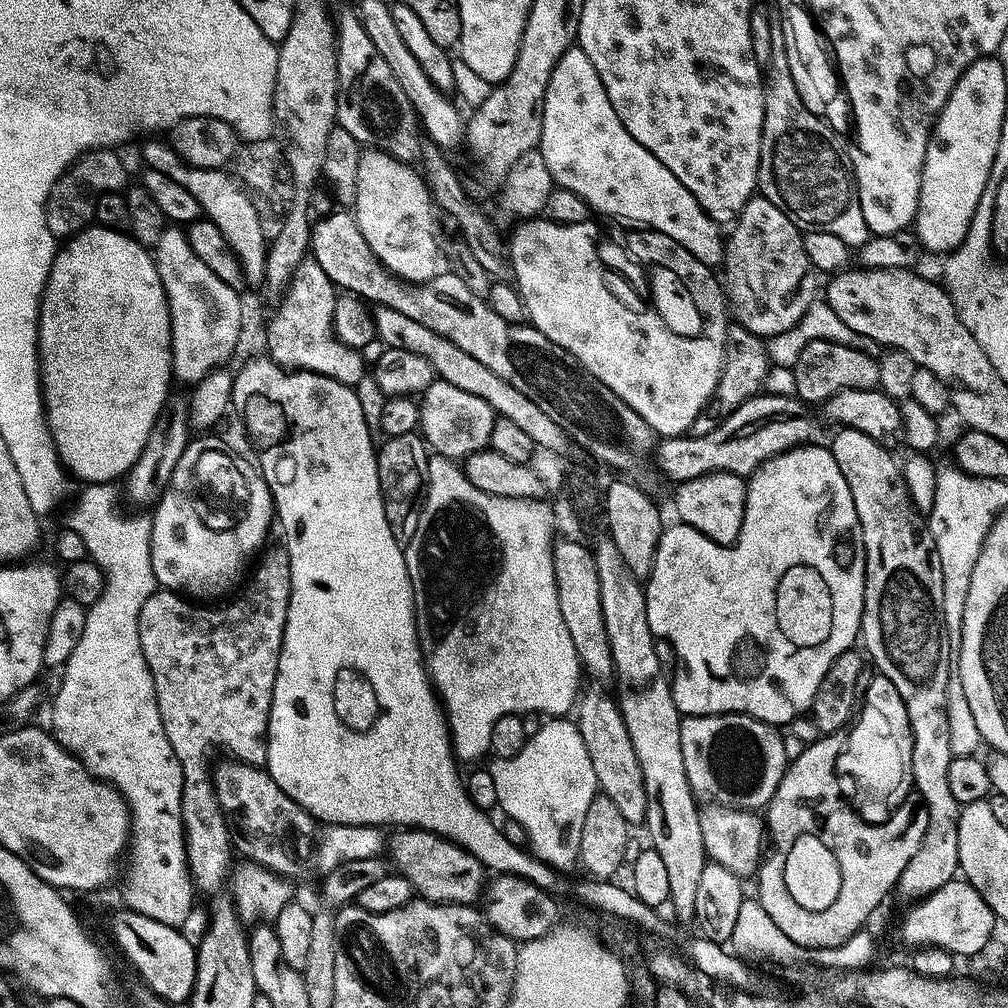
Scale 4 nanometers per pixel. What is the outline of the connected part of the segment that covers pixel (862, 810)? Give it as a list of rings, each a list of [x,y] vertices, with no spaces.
[[[876,674],[873,677],[872,681],[867,681],[862,707],[847,733],[844,753],[838,758],[836,770],[845,781],[852,780],[856,787],[854,807],[860,817],[867,824],[878,825],[887,823],[913,795],[914,734],[898,686],[885,676]]]

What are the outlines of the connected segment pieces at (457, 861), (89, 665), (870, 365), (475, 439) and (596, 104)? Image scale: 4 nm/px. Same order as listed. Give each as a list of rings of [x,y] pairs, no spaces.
[[[420,829],[397,831],[389,841],[395,869],[407,878],[417,895],[432,904],[458,904],[469,907],[479,903],[488,882],[487,869],[472,853],[450,840]]]
[[[94,484],[85,487],[84,493],[80,496],[80,501],[76,504],[76,509],[69,514],[66,520],[67,527],[73,528],[79,536],[86,542],[86,550],[90,560],[101,568],[104,575],[104,592],[98,598],[95,605],[89,607],[88,617],[86,618],[85,632],[82,634],[80,645],[74,650],[73,656],[68,663],[63,666],[62,674],[64,681],[60,684],[60,693],[56,696],[56,705],[52,708],[52,725],[50,731],[55,736],[56,741],[61,744],[67,752],[77,756],[86,766],[86,770],[91,776],[104,781],[117,788],[128,803],[128,810],[132,814],[132,826],[134,829],[134,839],[130,844],[130,856],[132,852],[132,865],[128,868],[128,881],[124,884],[124,900],[129,909],[146,918],[154,918],[154,922],[162,922],[171,928],[180,928],[192,916],[192,907],[196,904],[198,893],[196,885],[192,882],[192,874],[188,871],[188,842],[184,835],[184,815],[182,814],[182,802],[184,801],[184,771],[174,754],[174,746],[170,746],[170,738],[166,738],[166,726],[162,726],[162,714],[158,706],[158,694],[154,686],[154,678],[150,674],[150,666],[142,654],[142,638],[140,637],[140,615],[142,606],[158,590],[156,575],[154,574],[154,562],[152,561],[152,516],[123,516],[120,513],[120,496],[115,492],[112,484]]]
[[[816,341],[800,356],[793,374],[796,382],[797,399],[809,406],[818,406],[850,389],[877,389],[881,382],[880,363],[866,353],[846,345],[828,341]]]
[[[437,379],[424,389],[419,405],[419,431],[435,455],[460,462],[491,445],[498,417],[489,404],[482,402],[482,398],[474,398],[474,394],[466,394],[466,390],[458,390],[458,386],[450,386],[450,382]]]
[[[579,46],[571,47],[553,70],[538,149],[555,183],[584,199],[593,213],[629,220],[636,224],[632,226],[674,238],[678,246],[690,250],[698,262],[713,270],[725,263],[726,236],[720,233],[721,225],[714,223],[694,194],[629,134],[606,94],[606,86],[602,86],[602,78],[598,78],[598,70],[594,70],[594,62]]]

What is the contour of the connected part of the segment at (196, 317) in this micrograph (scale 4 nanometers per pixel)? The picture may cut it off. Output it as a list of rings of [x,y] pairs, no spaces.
[[[176,226],[165,227],[160,240],[154,244],[156,269],[162,278],[164,293],[168,296],[168,309],[172,319],[172,375],[187,386],[195,386],[207,378],[211,372],[223,369],[224,364],[236,352],[240,344],[240,335],[244,332],[244,308],[240,305],[241,293],[237,289],[226,286],[198,254],[188,241],[187,231]]]

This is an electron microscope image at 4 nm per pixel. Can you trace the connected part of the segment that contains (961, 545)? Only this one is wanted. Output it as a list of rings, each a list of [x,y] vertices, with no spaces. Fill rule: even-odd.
[[[951,466],[939,473],[937,500],[931,515],[927,517],[932,532],[934,556],[942,574],[942,610],[946,614],[946,630],[949,640],[959,641],[962,622],[966,614],[966,594],[970,594],[970,578],[978,558],[984,549],[992,523],[1000,513],[997,481],[976,478]]]

